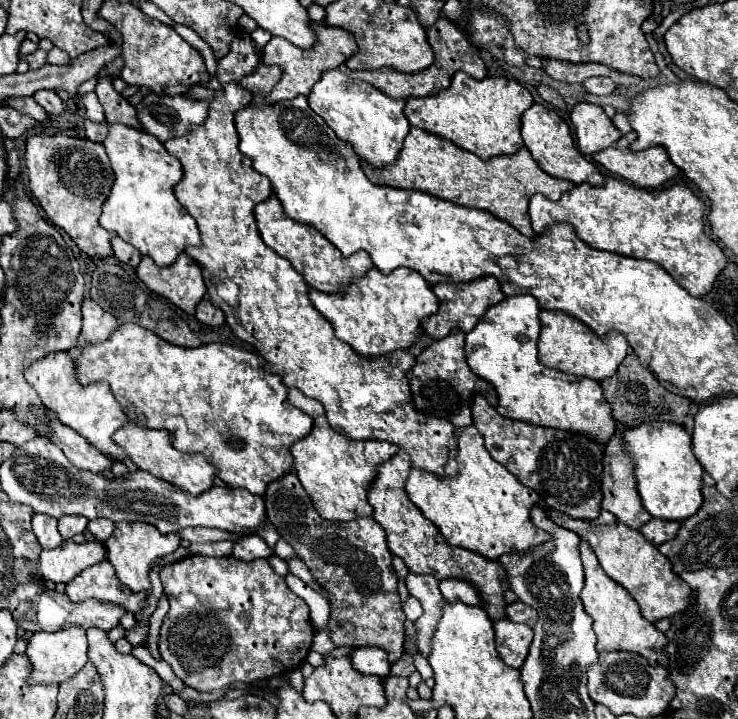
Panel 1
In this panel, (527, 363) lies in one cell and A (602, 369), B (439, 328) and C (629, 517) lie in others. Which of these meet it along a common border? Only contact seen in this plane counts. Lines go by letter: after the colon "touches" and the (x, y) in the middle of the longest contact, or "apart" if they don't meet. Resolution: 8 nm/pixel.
A: touches (552, 367)
B: touches (485, 312)
C: touches (611, 436)

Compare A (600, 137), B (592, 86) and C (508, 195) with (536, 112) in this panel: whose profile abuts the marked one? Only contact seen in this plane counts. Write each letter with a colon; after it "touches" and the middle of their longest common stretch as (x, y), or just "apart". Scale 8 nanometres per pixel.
A: touches (580, 151)
B: apart
C: touches (543, 169)

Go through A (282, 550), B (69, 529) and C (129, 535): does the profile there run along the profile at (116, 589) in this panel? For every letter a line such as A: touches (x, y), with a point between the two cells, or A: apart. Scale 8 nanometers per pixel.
A: apart
B: apart
C: touches (122, 581)

